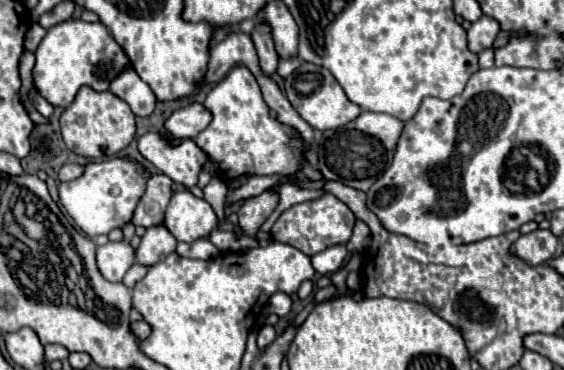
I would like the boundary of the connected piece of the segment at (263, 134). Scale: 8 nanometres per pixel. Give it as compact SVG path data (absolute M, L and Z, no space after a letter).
M233 67L227 77L207 93L205 107L213 113L213 121L195 141L221 165L223 181L239 175L291 175L301 169L301 153L297 153L297 145L293 145L293 137L297 135L293 129L285 129L285 125L277 125L277 119L269 117L269 107L261 97L257 79L247 67Z

